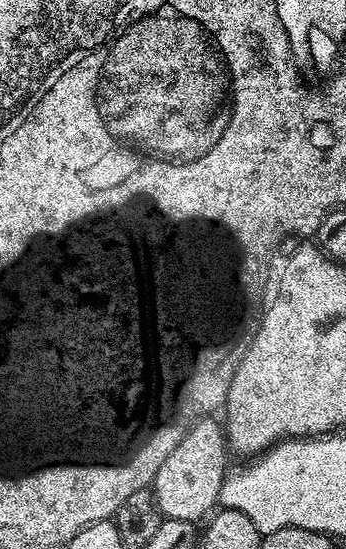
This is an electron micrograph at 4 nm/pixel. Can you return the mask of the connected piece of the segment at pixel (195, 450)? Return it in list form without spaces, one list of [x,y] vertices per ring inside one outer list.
[[[216,416],[200,418],[181,437],[179,447],[163,459],[163,467],[155,475],[151,483],[153,498],[157,500],[157,508],[162,518],[183,519],[194,523],[208,518],[218,508],[221,489],[227,480],[225,464],[231,458],[227,448],[227,438],[222,422]]]

